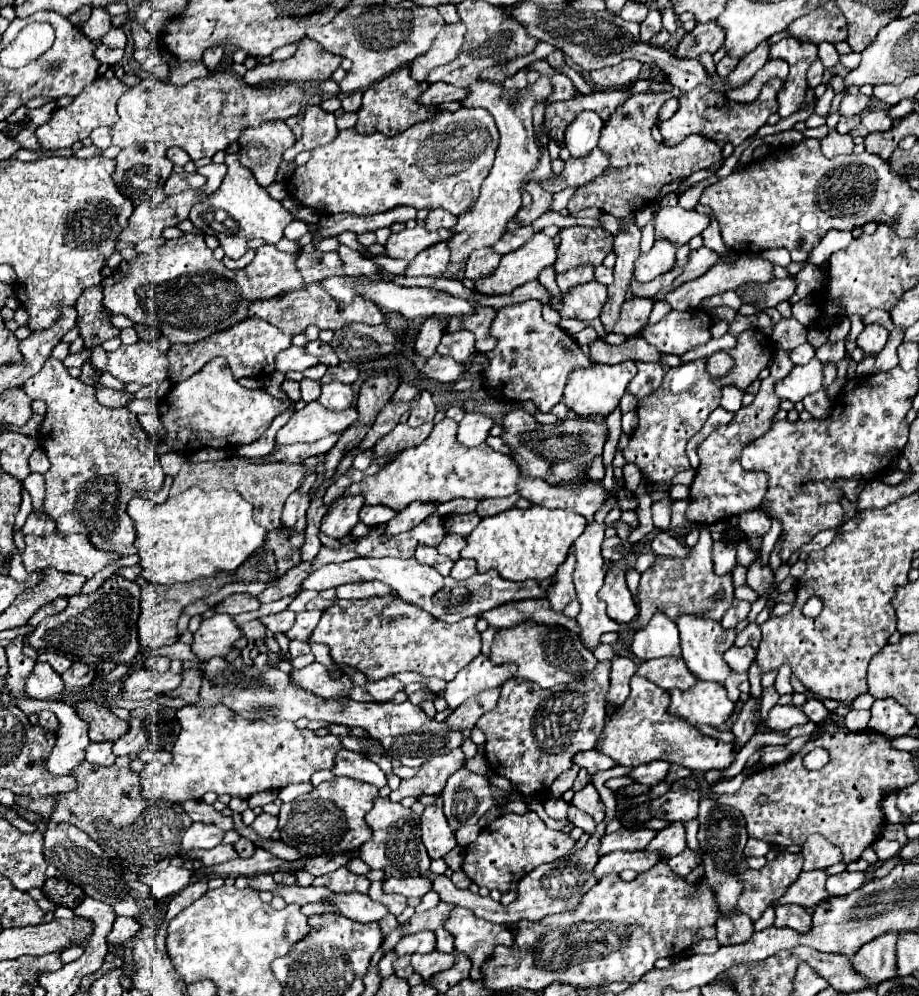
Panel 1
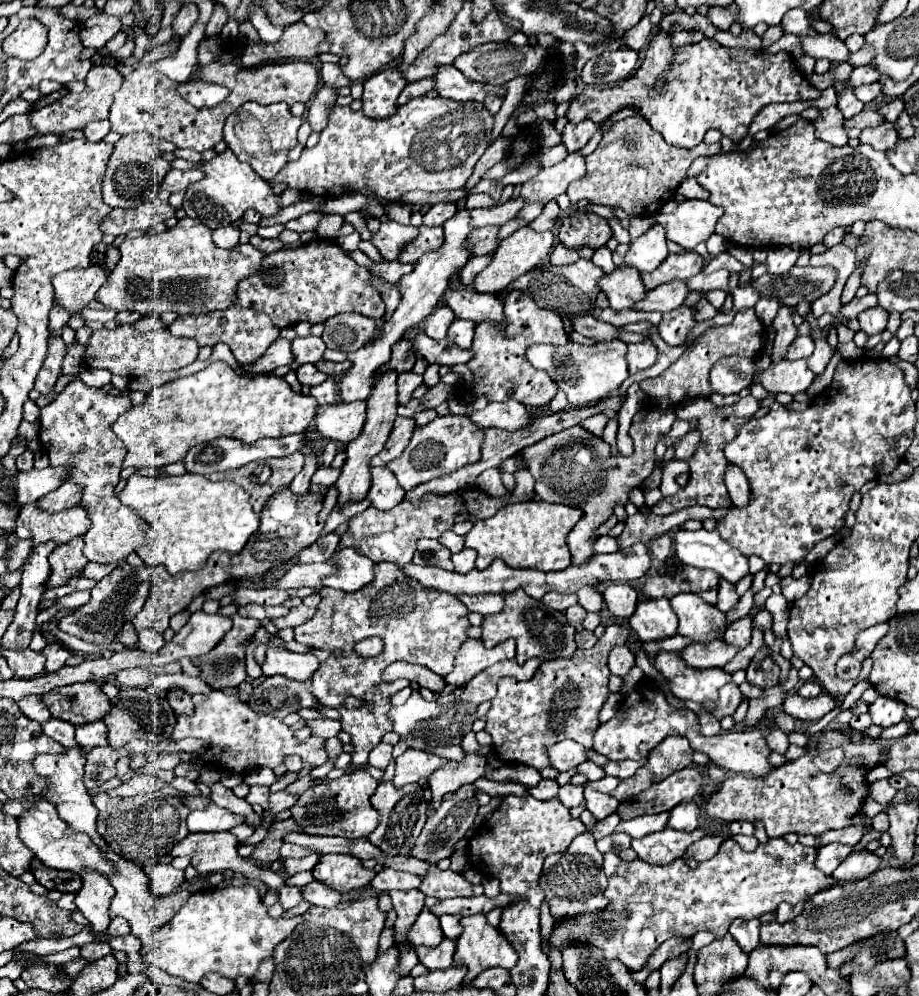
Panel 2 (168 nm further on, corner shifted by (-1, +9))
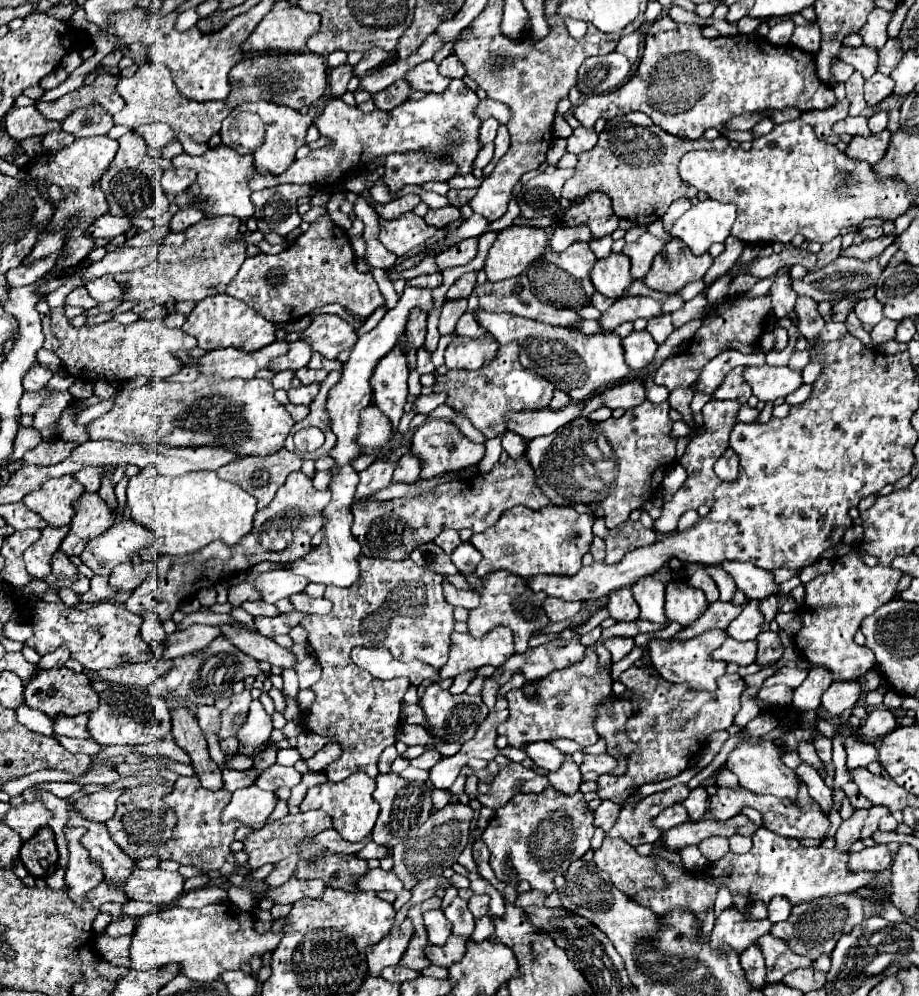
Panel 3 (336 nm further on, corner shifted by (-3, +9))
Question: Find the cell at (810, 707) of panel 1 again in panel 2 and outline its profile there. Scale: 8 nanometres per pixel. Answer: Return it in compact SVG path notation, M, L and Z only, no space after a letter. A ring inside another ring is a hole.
M814 679L812 681L806 681L806 683L802 683L800 687L798 687L798 695L802 695L802 697L816 697L816 693L822 693L824 689L822 689L822 685L820 683L816 683Z

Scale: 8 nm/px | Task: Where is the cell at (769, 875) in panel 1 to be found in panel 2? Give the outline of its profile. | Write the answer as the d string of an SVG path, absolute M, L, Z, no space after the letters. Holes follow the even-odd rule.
M726 839L720 847L720 853L708 861L702 861L696 869L690 869L682 859L676 859L668 865L650 865L642 859L626 863L616 853L606 853L604 871L606 875L610 875L610 879L604 895L610 899L608 909L602 913L586 913L556 923L550 935L550 943L560 951L566 949L572 941L590 943L594 947L600 947L606 959L618 959L630 971L640 971L650 953L670 937L694 937L698 931L704 929L712 931L716 939L720 939L728 933L728 925L738 917L754 919L764 913L776 911L782 901L806 901L812 895L836 885L838 881L834 877L828 877L814 867L816 853L818 851L812 847L804 847L802 843L790 845L786 843L786 839L768 839L768 843L760 843L756 851L746 853L736 841Z

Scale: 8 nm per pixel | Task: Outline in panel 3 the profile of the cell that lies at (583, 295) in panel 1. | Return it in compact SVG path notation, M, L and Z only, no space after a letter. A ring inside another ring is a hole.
M570 245L566 253L544 253L534 265L528 269L528 279L532 283L532 293L546 305L566 307L580 311L582 307L590 305L590 299L594 295L594 285L590 281L590 271L596 263L596 257L588 245Z

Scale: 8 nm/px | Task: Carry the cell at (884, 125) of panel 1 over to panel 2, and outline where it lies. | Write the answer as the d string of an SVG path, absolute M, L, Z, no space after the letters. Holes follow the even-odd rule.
M864 109L856 117L852 117L852 119L844 119L844 127L846 129L852 129L852 127L866 129L866 127L876 127L880 123L884 123L884 119L874 109Z

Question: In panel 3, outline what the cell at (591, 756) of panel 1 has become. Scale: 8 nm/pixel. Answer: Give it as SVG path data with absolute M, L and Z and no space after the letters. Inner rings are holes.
M538 741L534 745L528 745L526 753L536 765L540 765L548 771L558 771L566 761L566 755L562 751L558 751L550 741Z

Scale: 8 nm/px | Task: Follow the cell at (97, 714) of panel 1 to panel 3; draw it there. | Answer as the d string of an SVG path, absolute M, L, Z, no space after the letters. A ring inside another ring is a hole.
M54 667L54 669L48 669L48 671L40 671L36 677L32 677L26 683L24 699L26 699L28 707L46 713L50 719L56 719L58 713L62 713L66 717L92 713L100 705L98 693L92 689L90 679L84 673L74 673L66 667Z

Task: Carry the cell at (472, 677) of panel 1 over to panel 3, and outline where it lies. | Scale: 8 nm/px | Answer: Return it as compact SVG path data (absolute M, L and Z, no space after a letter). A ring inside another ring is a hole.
M498 627L490 631L482 639L470 637L470 633L454 633L450 659L440 669L442 679L454 679L460 673L480 669L482 665L502 665L508 657L514 655L512 631L506 627Z

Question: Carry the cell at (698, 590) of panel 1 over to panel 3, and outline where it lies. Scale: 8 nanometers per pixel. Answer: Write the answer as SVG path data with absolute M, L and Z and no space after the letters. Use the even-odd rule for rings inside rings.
M700 567L700 569L688 579L688 585L690 585L690 587L696 587L696 589L702 589L702 591L706 593L708 603L718 601L718 587L716 587L714 579L706 573L704 567Z

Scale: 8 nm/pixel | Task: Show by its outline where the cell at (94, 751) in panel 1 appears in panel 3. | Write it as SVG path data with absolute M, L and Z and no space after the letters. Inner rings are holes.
M88 715L56 717L56 719L54 719L54 733L66 735L66 737L76 737L76 739L90 739Z

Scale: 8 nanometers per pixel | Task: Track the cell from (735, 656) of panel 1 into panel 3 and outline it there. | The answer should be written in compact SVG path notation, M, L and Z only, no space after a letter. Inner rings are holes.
M750 601L744 611L728 625L726 633L730 637L734 637L736 641L752 641L758 637L760 633L760 627L764 623L764 617L762 613L758 611L758 601Z

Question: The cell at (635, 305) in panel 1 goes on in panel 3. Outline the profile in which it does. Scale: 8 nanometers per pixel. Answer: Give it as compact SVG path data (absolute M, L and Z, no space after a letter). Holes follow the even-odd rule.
M612 253L610 257L606 257L606 261L596 261L590 279L596 291L610 299L624 297L624 291L634 281L630 273L630 261L626 255L620 253Z

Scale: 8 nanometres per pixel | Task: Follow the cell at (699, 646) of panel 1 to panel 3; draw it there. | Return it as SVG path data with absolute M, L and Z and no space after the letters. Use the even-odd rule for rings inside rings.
M668 583L664 611L670 621L688 627L694 621L698 621L706 609L708 609L708 601L702 591L682 583Z

